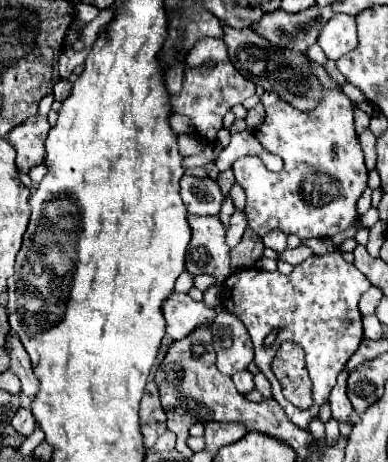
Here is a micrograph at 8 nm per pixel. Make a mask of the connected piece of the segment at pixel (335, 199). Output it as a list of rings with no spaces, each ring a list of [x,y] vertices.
[[[307,57],[305,61],[323,89],[323,97],[315,109],[299,111],[275,91],[265,91],[261,95],[267,117],[255,131],[255,137],[269,153],[275,153],[285,161],[283,171],[271,173],[255,155],[241,157],[233,163],[237,183],[247,193],[245,215],[249,227],[261,237],[273,229],[287,235],[295,233],[301,239],[333,237],[359,221],[357,199],[367,187],[367,167],[353,129],[353,105],[319,63]]]

